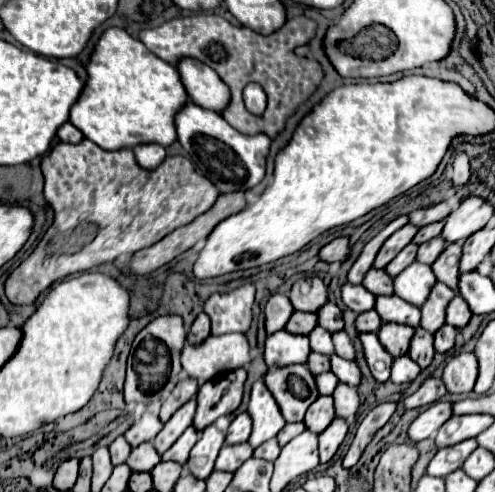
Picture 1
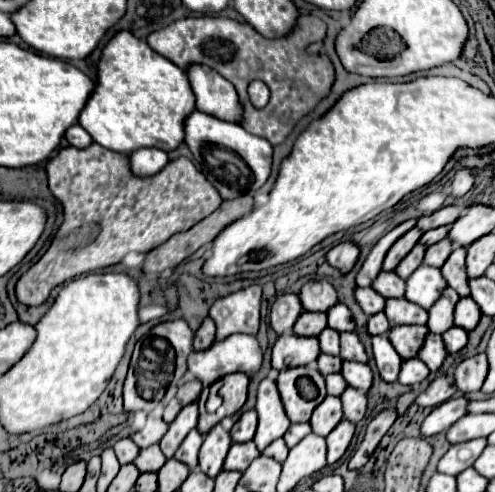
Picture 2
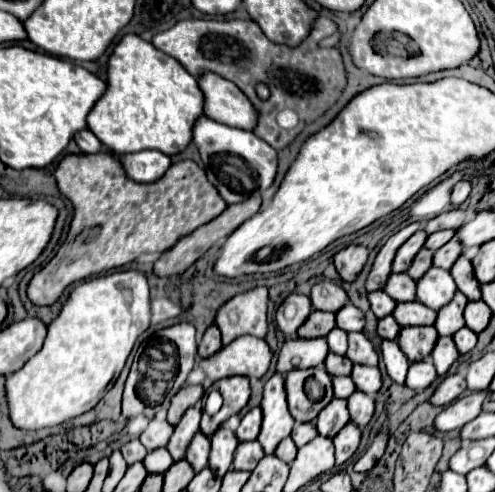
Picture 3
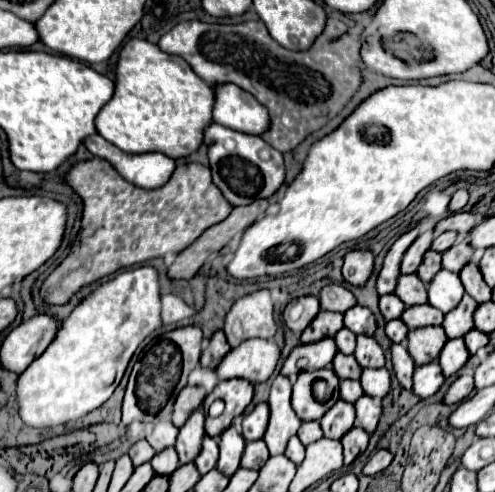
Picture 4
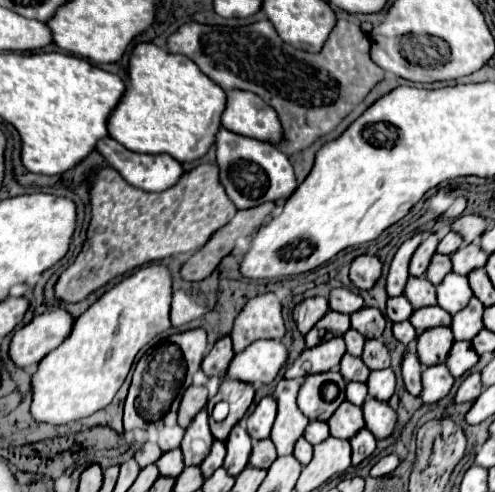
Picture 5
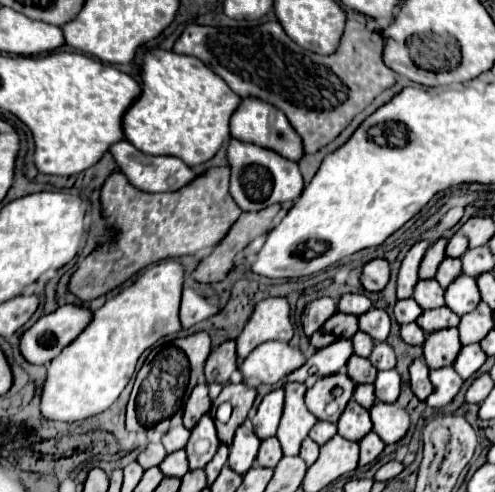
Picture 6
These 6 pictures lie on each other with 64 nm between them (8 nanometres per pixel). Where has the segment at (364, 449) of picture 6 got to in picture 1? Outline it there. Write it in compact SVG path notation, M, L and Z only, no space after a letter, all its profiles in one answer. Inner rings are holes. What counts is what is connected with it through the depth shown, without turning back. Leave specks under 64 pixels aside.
M342 418L332 420L332 424L328 424L328 428L324 432L320 432L320 436L318 436L318 454L320 454L322 464L328 462L334 456L334 452L342 444L346 432L348 432L348 424Z

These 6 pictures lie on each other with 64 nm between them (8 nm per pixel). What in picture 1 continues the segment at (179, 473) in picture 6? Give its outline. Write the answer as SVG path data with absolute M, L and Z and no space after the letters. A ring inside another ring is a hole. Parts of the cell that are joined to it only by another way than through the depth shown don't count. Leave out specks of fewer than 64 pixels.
M144 442L136 448L132 448L126 464L132 468L132 472L150 472L160 462L160 454L154 450L150 442Z

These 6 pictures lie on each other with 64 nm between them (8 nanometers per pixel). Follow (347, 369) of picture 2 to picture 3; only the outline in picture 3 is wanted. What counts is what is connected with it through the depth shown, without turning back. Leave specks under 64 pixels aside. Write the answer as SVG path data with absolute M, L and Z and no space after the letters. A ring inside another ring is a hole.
M354 364L352 368L352 382L356 384L358 390L374 396L380 390L382 384L382 376L380 370L376 366L362 366L362 364Z

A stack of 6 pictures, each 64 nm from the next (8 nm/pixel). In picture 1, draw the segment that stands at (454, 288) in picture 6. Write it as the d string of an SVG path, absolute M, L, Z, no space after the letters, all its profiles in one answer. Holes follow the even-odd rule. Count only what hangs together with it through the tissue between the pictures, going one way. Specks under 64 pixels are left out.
M412 262L408 268L404 268L398 276L392 278L394 294L416 306L420 306L426 300L434 282L436 282L436 276L432 268L420 262Z

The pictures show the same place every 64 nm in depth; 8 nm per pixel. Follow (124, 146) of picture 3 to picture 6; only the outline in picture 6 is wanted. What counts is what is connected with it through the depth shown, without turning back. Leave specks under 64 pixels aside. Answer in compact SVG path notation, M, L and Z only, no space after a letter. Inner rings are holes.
M148 48L140 68L142 96L124 112L124 138L144 154L166 154L198 166L210 160L228 140L228 118L240 96L194 56Z

